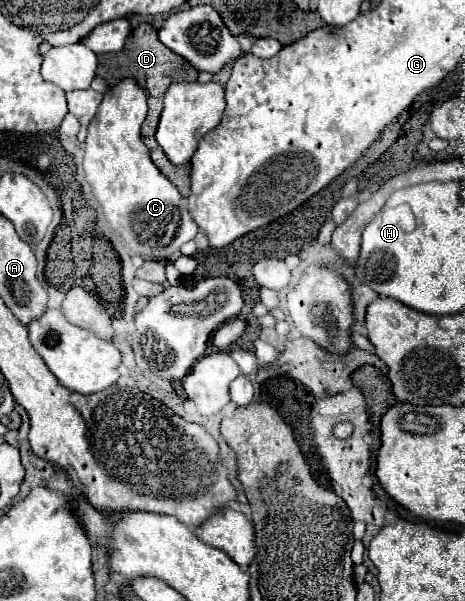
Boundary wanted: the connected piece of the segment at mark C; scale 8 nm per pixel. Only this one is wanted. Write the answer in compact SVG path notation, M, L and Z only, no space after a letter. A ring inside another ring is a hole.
M122 79L112 87L90 123L84 141L84 171L94 187L94 195L100 197L100 207L108 225L122 235L128 247L138 255L166 261L176 255L186 241L196 237L198 227L188 215L188 209L180 207L180 191L158 171L150 159L148 147L140 139L146 111L146 93L134 79Z

